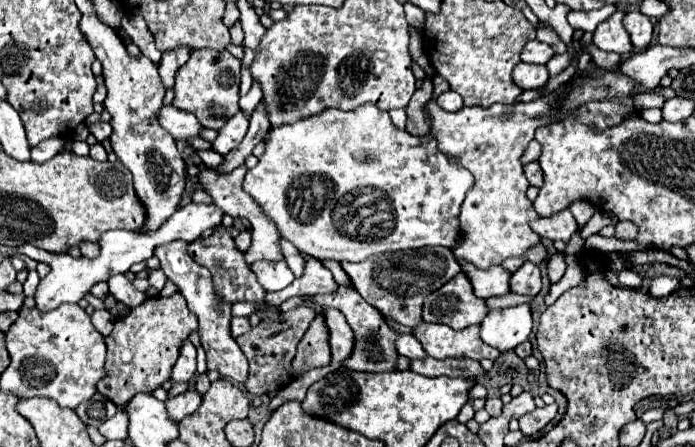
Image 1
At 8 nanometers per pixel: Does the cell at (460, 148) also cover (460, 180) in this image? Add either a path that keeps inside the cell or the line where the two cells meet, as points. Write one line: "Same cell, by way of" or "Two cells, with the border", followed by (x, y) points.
Two cells, with the border (430, 133), (435, 135), (440, 151), (457, 159), (463, 168), (471, 172), (474, 178), (473, 187), (470, 192), (467, 192), (460, 211), (461, 235)

